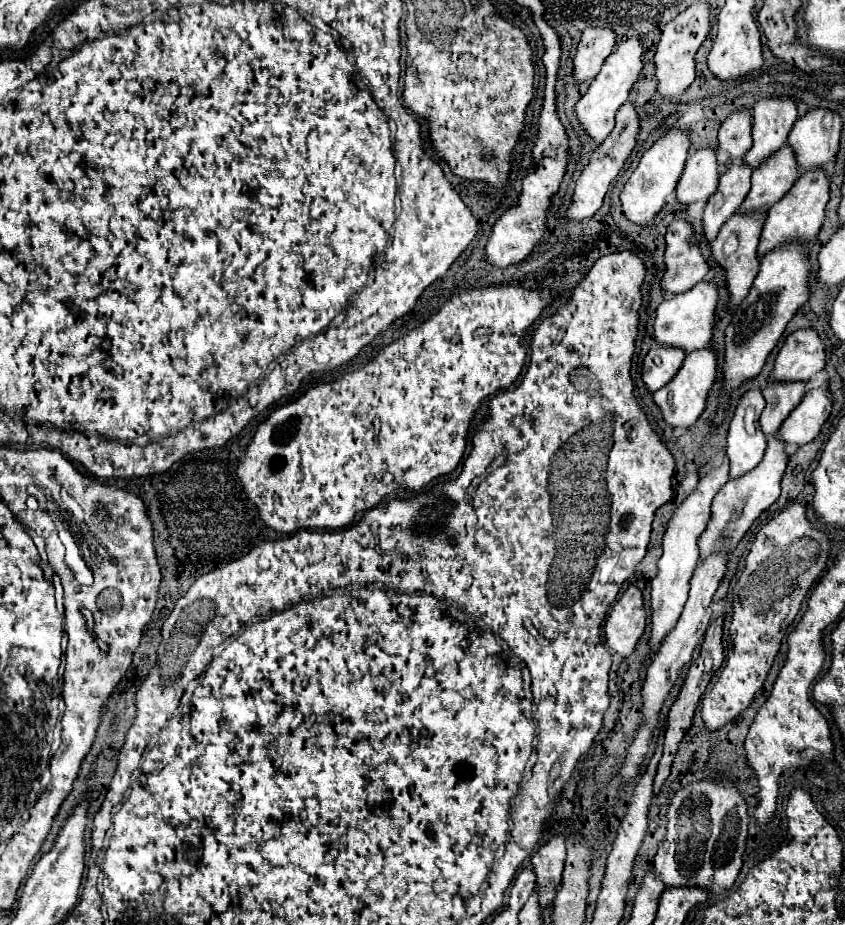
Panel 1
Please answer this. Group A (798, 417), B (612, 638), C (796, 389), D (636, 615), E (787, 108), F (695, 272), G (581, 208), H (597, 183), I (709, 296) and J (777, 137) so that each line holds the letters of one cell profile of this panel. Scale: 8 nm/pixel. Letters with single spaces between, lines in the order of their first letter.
A
B D
C
E J
F
G H
I

